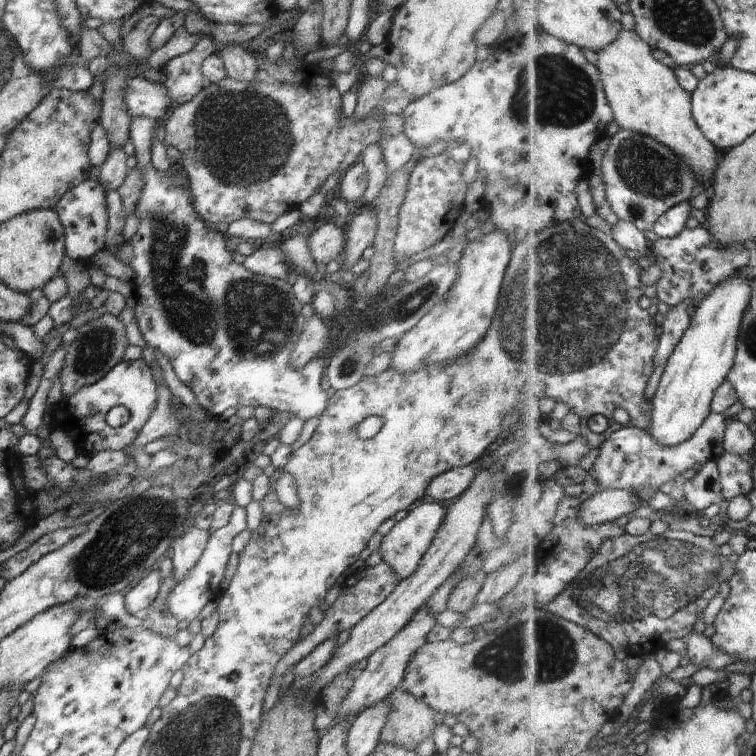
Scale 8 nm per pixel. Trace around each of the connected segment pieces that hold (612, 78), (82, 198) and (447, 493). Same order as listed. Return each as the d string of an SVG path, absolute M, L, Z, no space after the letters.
M624 29L620 32L620 38L614 44L610 44L604 50L598 50L598 60L596 66L600 69L605 89L607 90L608 100L611 102L612 108L615 109L615 121L621 129L631 129L649 136L658 138L664 144L668 144L674 152L678 152L686 164L690 164L690 168L696 172L696 176L700 178L700 187L704 188L703 183L707 180L713 182L716 176L716 168L719 168L719 162L723 157L723 153L706 137L703 129L695 120L693 94L687 92L676 76L675 69L666 66L654 58L654 50L648 41L644 40L636 30L630 31Z
M87 179L68 190L53 207L64 230L65 254L73 260L84 261L89 268L92 267L89 259L105 248L109 218L106 200L106 193L100 183Z
M460 466L448 472L442 472L436 478L430 480L426 486L426 495L433 498L435 502L450 502L464 492L472 485L475 478L475 471L471 466Z

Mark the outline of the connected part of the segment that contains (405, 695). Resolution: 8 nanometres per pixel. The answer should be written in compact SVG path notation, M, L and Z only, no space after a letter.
M401 687L396 688L386 700L390 704L390 712L380 741L412 748L433 736L437 725L434 721L435 711L429 705Z

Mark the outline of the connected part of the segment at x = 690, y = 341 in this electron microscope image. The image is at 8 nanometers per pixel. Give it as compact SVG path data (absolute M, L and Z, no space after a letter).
M728 278L697 307L692 325L672 354L652 400L652 426L647 431L666 448L690 440L713 414L716 392L728 381L732 368L736 367L740 332L754 292L752 278Z

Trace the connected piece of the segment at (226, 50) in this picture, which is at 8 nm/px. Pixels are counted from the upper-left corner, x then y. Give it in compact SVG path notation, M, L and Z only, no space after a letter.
M226 44L214 53L224 66L226 76L238 82L252 82L256 78L258 55L248 54L241 45Z

